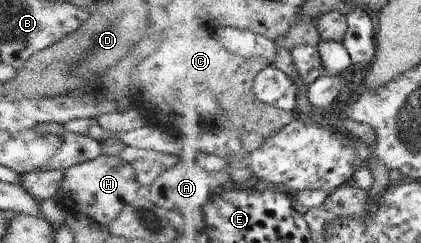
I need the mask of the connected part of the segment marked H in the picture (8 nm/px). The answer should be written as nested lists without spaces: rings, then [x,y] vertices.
[[[100,154],[95,159],[72,165],[63,173],[65,177],[51,199],[59,203],[67,213],[83,213],[99,227],[107,227],[119,217],[125,205],[139,198],[137,190],[141,185],[136,178],[136,169],[127,161],[123,161],[120,155]]]

